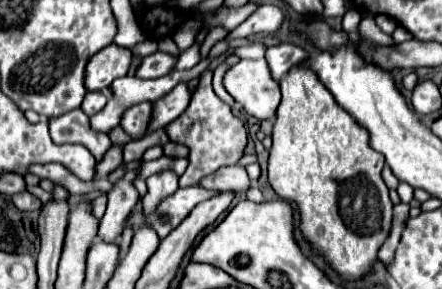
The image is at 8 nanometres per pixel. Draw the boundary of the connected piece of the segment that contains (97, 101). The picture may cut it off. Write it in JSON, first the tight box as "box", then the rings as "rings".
{"box":[81,91,107,115],"rings":[[[89,91],[81,103],[81,109],[87,113],[87,115],[95,115],[97,111],[101,111],[107,103],[107,95],[103,91]]]}

